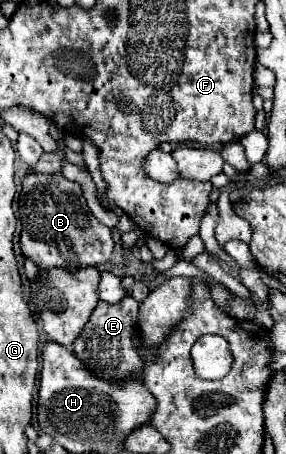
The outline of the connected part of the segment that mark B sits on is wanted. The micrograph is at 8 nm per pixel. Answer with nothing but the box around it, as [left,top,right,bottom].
[19,173,113,273]

